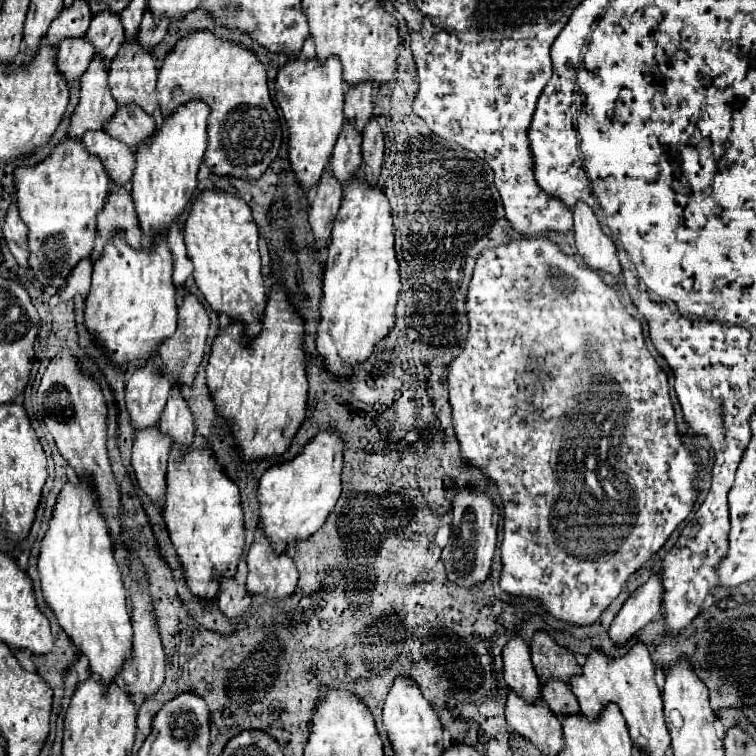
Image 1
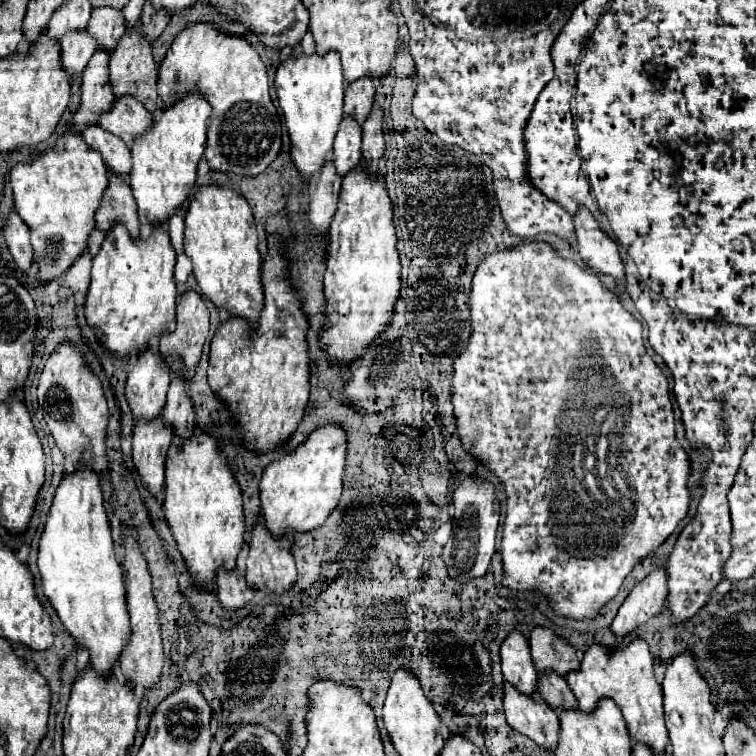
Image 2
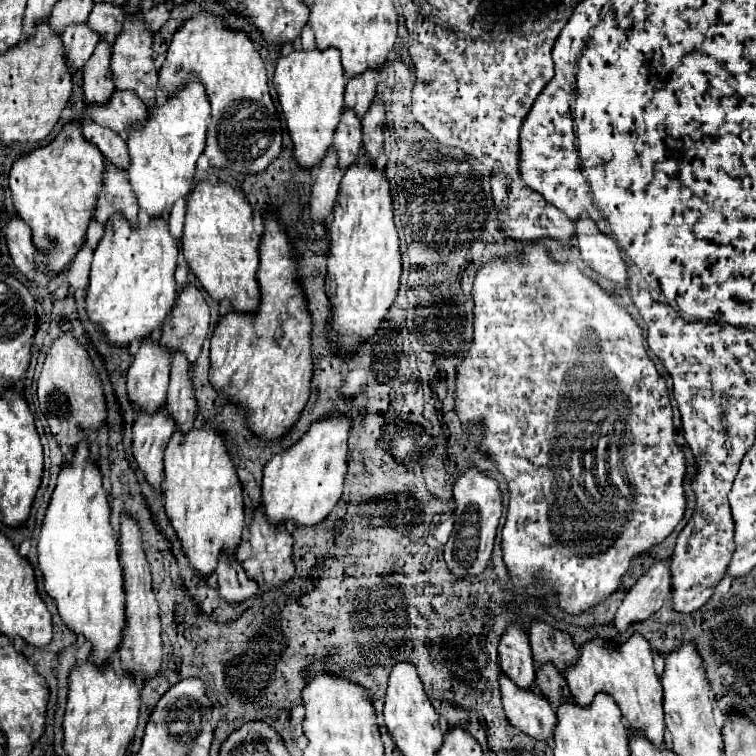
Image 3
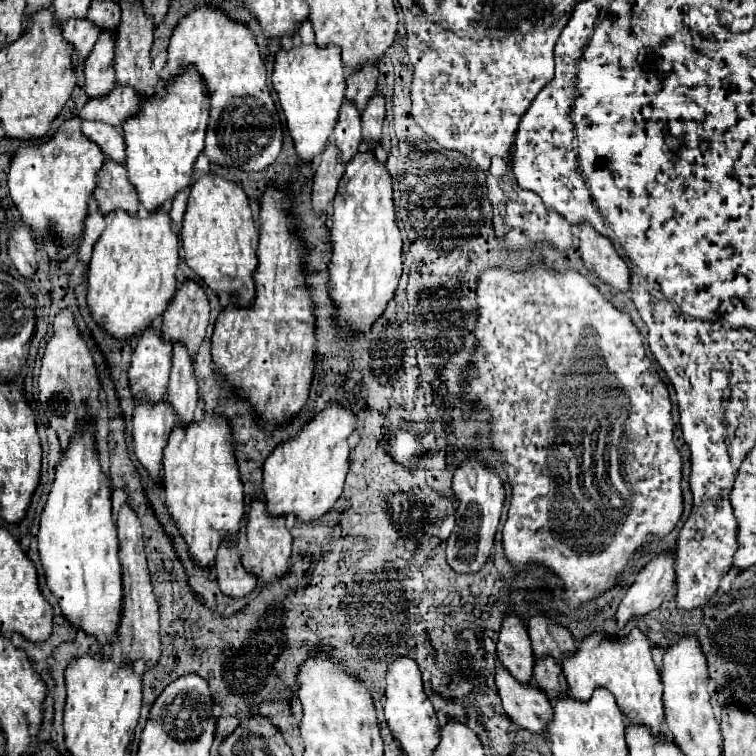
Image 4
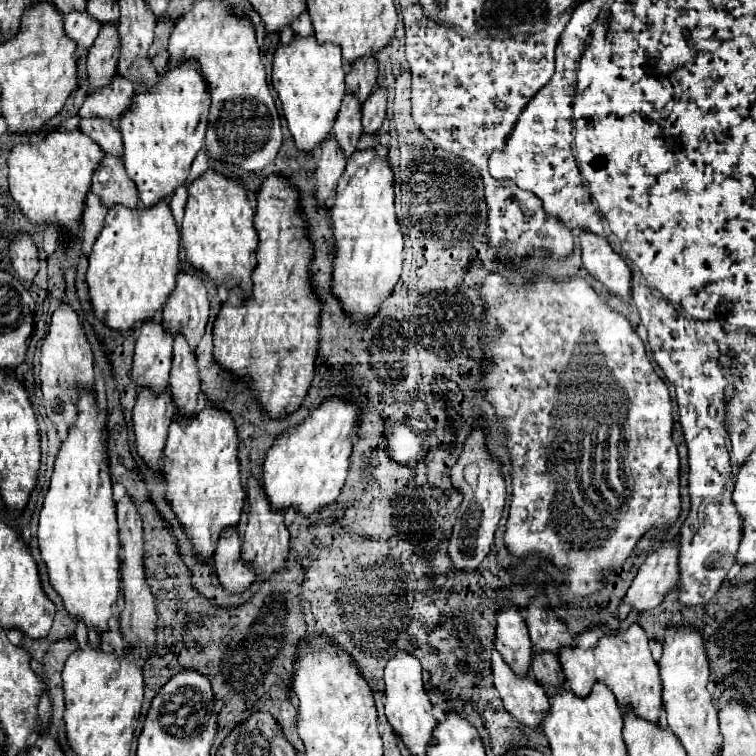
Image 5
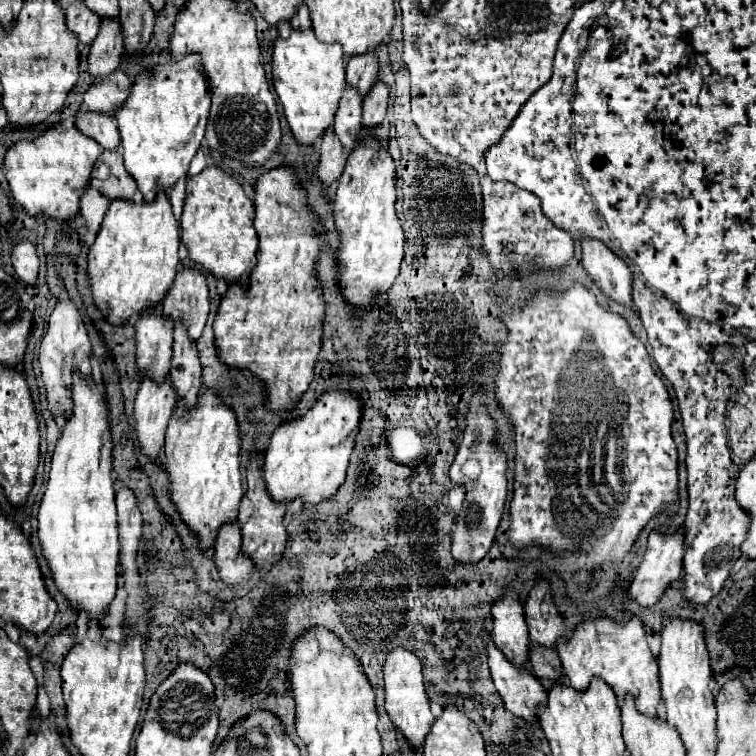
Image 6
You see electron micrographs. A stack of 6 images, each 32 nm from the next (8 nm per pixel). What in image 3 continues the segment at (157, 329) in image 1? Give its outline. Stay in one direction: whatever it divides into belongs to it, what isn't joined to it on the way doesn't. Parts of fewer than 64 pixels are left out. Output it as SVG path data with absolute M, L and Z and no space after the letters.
M124 214L108 218L104 236L94 250L86 310L90 320L100 326L114 346L128 346L132 340L142 340L164 324L176 298L176 264L178 244L168 230L166 216L136 224L128 222Z

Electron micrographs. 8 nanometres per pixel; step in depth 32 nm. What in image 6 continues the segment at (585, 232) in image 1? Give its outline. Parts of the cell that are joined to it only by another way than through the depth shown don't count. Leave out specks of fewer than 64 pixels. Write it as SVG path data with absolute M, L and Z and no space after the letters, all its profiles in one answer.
M582 238L582 264L606 298L632 308L632 272L622 258L602 242Z

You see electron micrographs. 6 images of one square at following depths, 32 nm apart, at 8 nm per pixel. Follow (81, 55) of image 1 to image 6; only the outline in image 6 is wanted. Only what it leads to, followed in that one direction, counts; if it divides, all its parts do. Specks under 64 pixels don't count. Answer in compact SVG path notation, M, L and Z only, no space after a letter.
M74 2L66 10L66 24L68 24L68 30L74 32L82 44L90 44L98 34L100 18L98 14L90 14L84 2Z

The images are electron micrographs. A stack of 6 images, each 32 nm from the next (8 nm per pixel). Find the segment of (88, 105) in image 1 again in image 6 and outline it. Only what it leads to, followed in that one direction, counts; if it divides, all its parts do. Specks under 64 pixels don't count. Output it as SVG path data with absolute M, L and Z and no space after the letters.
M102 18L100 32L90 46L88 56L90 74L96 78L114 72L120 66L122 52L124 52L124 38L120 18Z

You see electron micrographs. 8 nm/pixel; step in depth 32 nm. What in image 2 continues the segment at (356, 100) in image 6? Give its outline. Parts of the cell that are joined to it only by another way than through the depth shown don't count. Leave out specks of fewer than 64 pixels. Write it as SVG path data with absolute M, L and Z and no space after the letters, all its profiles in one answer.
M346 114L340 122L340 130L334 138L334 164L336 164L336 172L340 176L344 176L348 170L352 170L360 158L360 144L362 144L362 130L358 126L358 122L348 118L350 114Z

